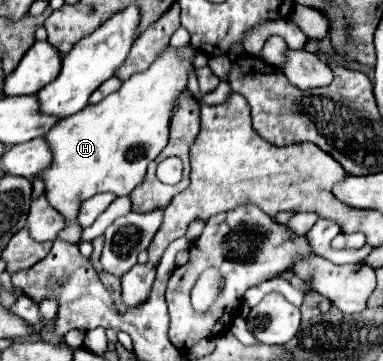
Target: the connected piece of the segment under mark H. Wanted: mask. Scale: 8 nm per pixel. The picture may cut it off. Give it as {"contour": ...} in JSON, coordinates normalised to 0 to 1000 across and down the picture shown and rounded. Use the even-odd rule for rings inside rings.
{"contour":[[[436,133],[384,199],[347,205],[332,227],[316,233],[316,244],[290,260],[285,271],[264,277],[258,288],[232,288],[211,310],[154,332],[112,382],[138,427],[138,443],[128,465],[97,482],[117,504],[117,543],[128,565],[170,604],[170,632],[154,643],[154,659],[180,665],[180,670],[206,670],[211,665],[211,626],[201,615],[201,582],[217,554],[258,537],[258,532],[295,532],[300,543],[337,543],[342,526],[368,510],[379,493],[379,471],[389,449],[399,449],[415,421],[431,410],[441,388],[441,321],[452,316],[452,299],[462,288],[462,271],[473,249],[488,244],[488,194],[499,188],[499,161],[504,139],[478,133],[478,139],[452,139]]]}

